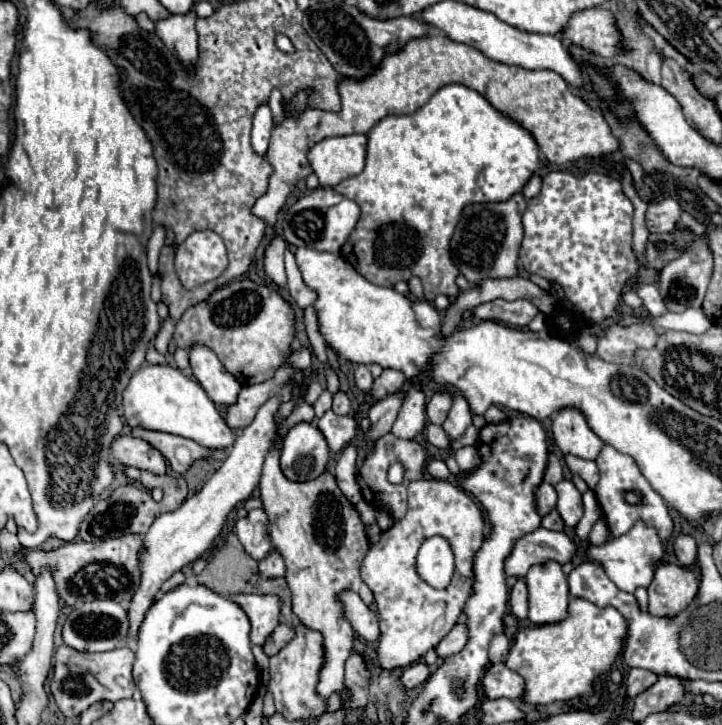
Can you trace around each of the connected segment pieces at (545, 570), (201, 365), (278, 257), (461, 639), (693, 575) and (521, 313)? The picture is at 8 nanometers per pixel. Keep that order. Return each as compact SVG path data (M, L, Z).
M559 564L531 568L525 582L529 586L529 622L533 626L557 624L567 618L569 584Z
M207 346L191 348L191 368L207 396L217 406L231 406L237 402L241 384L225 370L221 360Z
M273 238L271 246L265 250L265 272L277 286L287 284L287 276L285 276L285 268L283 268L285 248L287 246L285 246L285 242L281 238Z
M459 622L459 624L455 624L453 630L437 644L435 652L437 652L439 658L447 658L447 656L451 656L451 654L461 652L461 650L465 648L465 644L467 644L467 630L465 630L465 624Z
M661 564L655 570L649 590L649 614L673 618L683 612L695 598L699 588L697 566L683 568L675 564Z
M493 300L477 306L473 314L481 320L495 320L495 322L521 328L533 320L533 304L529 304L527 300L515 300L515 302Z

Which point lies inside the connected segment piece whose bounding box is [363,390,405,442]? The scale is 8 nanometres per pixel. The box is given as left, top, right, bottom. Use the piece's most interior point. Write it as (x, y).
(382, 415)

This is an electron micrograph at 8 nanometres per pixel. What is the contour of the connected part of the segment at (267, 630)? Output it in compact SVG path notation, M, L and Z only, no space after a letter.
M237 594L229 596L235 604L243 608L251 622L251 642L263 646L267 636L277 628L279 624L279 598L277 596L261 596L261 594Z

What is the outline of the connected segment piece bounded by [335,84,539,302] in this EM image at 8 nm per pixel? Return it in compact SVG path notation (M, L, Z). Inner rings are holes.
M447 84L413 114L387 116L367 134L365 170L335 186L337 192L365 208L367 216L367 220L361 216L357 230L351 234L341 254L363 278L377 286L393 286L399 280L417 276L423 282L425 300L433 302L437 294L455 298L459 294L455 284L459 270L449 258L449 240L459 222L459 212L475 202L509 200L515 192L523 190L537 166L539 146L529 130L493 108L479 92L463 84Z

